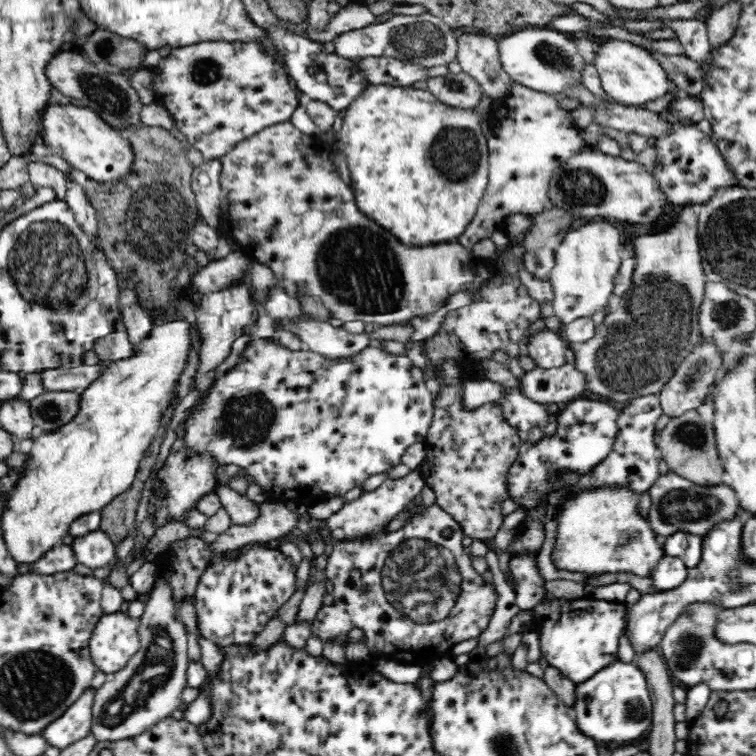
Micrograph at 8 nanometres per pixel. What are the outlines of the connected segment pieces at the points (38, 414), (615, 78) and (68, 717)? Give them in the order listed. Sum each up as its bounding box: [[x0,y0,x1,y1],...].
[[29,390,80,432],[593,38,669,107],[39,689,95,750]]

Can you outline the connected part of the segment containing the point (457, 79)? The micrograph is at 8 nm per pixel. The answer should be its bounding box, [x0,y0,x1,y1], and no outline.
[427,72,484,109]

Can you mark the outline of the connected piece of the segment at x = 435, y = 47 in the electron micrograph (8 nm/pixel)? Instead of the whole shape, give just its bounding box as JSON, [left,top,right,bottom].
[335,12,457,66]

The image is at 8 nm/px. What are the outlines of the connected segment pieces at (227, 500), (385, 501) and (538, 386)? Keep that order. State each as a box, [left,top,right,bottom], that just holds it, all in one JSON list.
[[215,485,259,525],[327,470,425,541],[521,363,588,405]]

